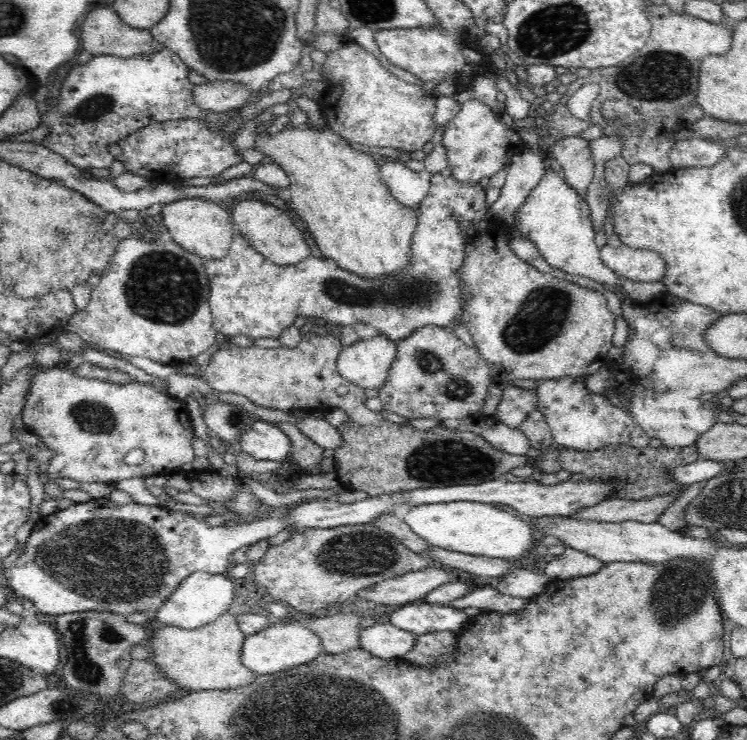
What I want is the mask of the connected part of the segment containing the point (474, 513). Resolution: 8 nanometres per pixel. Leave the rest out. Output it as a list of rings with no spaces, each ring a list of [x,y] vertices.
[[[462,500],[413,506],[407,514],[404,514],[403,521],[432,546],[483,557],[517,561],[524,559],[526,550],[529,550],[537,537],[529,519],[483,502]]]

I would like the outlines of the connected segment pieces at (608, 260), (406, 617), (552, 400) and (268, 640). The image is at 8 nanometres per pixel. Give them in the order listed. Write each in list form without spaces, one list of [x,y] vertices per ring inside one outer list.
[[[616,233],[608,236],[601,249],[600,259],[614,273],[626,281],[660,281],[666,273],[666,263],[658,253],[626,246]]]
[[[414,602],[390,614],[390,622],[415,635],[450,630],[459,631],[470,618],[451,605]]]
[[[562,377],[562,378],[542,378],[539,385],[535,388],[538,393],[538,404],[536,408],[546,419],[546,424],[554,436],[556,447],[586,450],[598,450],[610,444],[628,444],[630,434],[635,427],[634,419],[622,408],[614,406],[609,398],[594,394],[586,389],[586,377]]]
[[[282,620],[278,624],[264,628],[246,636],[242,646],[242,664],[258,675],[275,674],[280,671],[288,671],[296,666],[312,662],[322,654],[322,639],[314,631],[304,626],[303,622],[295,620]]]

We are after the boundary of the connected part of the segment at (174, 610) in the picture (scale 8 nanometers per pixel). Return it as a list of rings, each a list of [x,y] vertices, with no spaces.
[[[198,571],[186,576],[182,584],[166,598],[154,616],[162,626],[168,625],[194,630],[218,620],[218,616],[222,616],[228,611],[235,598],[234,583],[227,573],[210,574]]]

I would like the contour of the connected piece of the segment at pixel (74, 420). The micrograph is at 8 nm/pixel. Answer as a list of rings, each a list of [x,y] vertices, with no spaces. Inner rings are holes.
[[[57,364],[53,367],[40,367],[37,373],[31,378],[31,387],[29,393],[27,394],[26,402],[24,403],[24,408],[21,412],[22,420],[25,424],[26,429],[30,432],[36,434],[42,444],[49,448],[53,452],[52,458],[48,462],[47,475],[50,479],[66,478],[72,479],[83,483],[106,483],[106,484],[117,484],[122,480],[136,478],[136,477],[150,477],[151,475],[165,475],[169,472],[176,472],[180,470],[183,464],[188,464],[189,462],[194,462],[196,460],[196,454],[194,454],[194,430],[192,429],[192,424],[190,423],[189,411],[186,408],[186,403],[179,401],[174,397],[170,397],[166,393],[156,391],[154,387],[146,385],[144,383],[128,383],[128,384],[118,384],[113,382],[106,382],[94,378],[84,378],[78,373],[74,372],[71,368],[65,365]],[[139,448],[145,452],[145,461],[142,464],[129,465],[123,461],[124,456],[128,454],[131,450]]]

